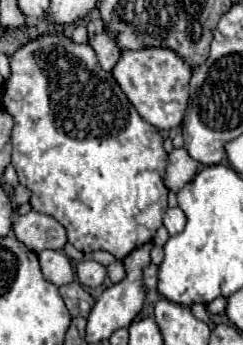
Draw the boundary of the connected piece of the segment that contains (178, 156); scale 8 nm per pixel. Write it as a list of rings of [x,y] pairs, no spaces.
[[[173,149],[167,159],[167,169],[165,169],[165,185],[169,191],[177,193],[185,183],[189,183],[195,173],[197,173],[197,163],[187,155],[187,151]]]

